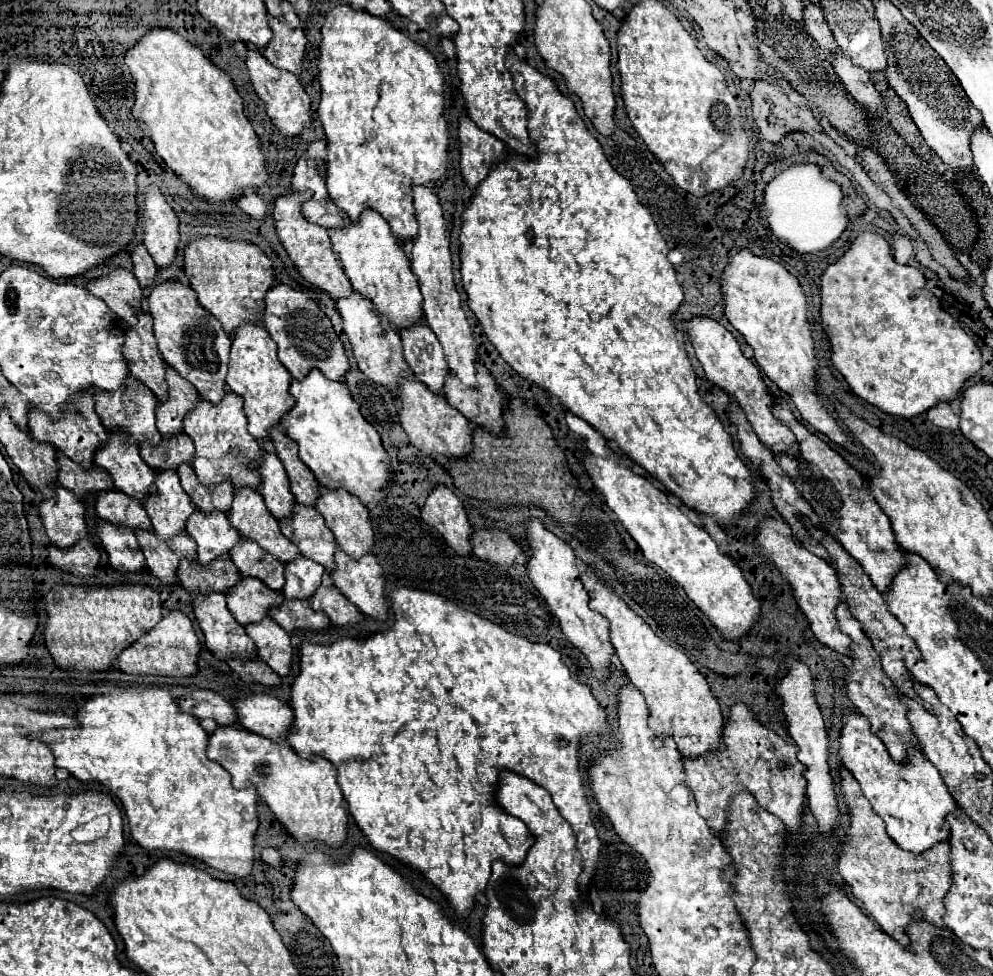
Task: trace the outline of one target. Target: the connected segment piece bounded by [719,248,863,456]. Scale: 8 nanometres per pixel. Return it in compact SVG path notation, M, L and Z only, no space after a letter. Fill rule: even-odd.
M741 248L739 252L729 254L729 264L719 274L719 286L725 302L725 316L753 348L755 360L761 366L763 374L773 380L779 390L791 396L805 422L809 422L815 430L827 434L835 444L863 456L863 450L845 436L845 432L829 416L817 396L817 360L813 354L813 338L805 314L805 294L797 278L789 274L779 262L755 256L749 248Z

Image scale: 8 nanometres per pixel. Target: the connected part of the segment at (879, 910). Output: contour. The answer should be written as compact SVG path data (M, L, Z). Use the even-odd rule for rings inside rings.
M847 768L839 770L841 794L849 812L849 832L845 834L839 848L839 874L849 884L851 894L861 900L863 908L871 918L897 942L907 944L905 928L911 914L921 912L931 924L945 926L943 916L943 894L951 888L949 872L949 844L939 842L923 854L901 850L891 836L887 836L885 822L873 812L869 800L863 796L859 782Z

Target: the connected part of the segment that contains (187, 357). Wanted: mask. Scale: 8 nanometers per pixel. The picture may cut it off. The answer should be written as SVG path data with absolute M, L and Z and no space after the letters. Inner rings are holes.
M167 280L153 286L147 302L149 314L153 316L153 334L165 362L189 380L201 398L221 402L231 350L231 336L223 332L221 322L199 304L195 290L191 286L183 286L181 280Z

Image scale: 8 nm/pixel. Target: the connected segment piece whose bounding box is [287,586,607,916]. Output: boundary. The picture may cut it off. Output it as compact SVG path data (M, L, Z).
M397 586L391 592L391 610L395 622L383 630L383 632L373 632L365 638L355 638L355 636L345 636L337 638L333 644L313 644L309 640L303 640L299 646L299 674L295 676L291 684L291 708L293 708L293 724L291 730L287 732L287 742L289 746L299 752L303 758L309 756L323 756L337 768L337 782L343 790L343 796L349 804L349 812L353 814L357 826L363 830L363 834L369 838L371 846L389 852L401 862L417 868L419 872L425 874L451 902L455 912L459 916L467 916L477 890L485 890L489 874L491 874L491 864L495 860L503 860L509 864L521 864L523 856L527 854L529 846L533 844L533 836L529 834L527 826L521 824L515 816L499 810L499 806L493 800L493 788L497 784L497 774L501 770L513 770L535 784L547 788L553 796L553 802L559 810L559 814L571 824L575 836L577 836L577 848L581 850L581 862L583 862L583 872L579 876L581 890L585 892L589 886L591 876L595 874L595 862L599 854L599 836L597 830L593 828L591 820L591 810L585 798L583 790L583 780L579 772L579 760L577 760L577 744L581 736L589 734L607 734L607 722L605 722L605 712L597 704L597 700L591 694L591 688L587 684L575 682L571 678L569 668L561 662L561 654L547 642L531 642L527 638L521 638L517 634L507 632L499 624L479 618L477 614L471 614L469 610L461 608L455 600L449 600L441 594L427 592L421 588L411 588L411 586Z

